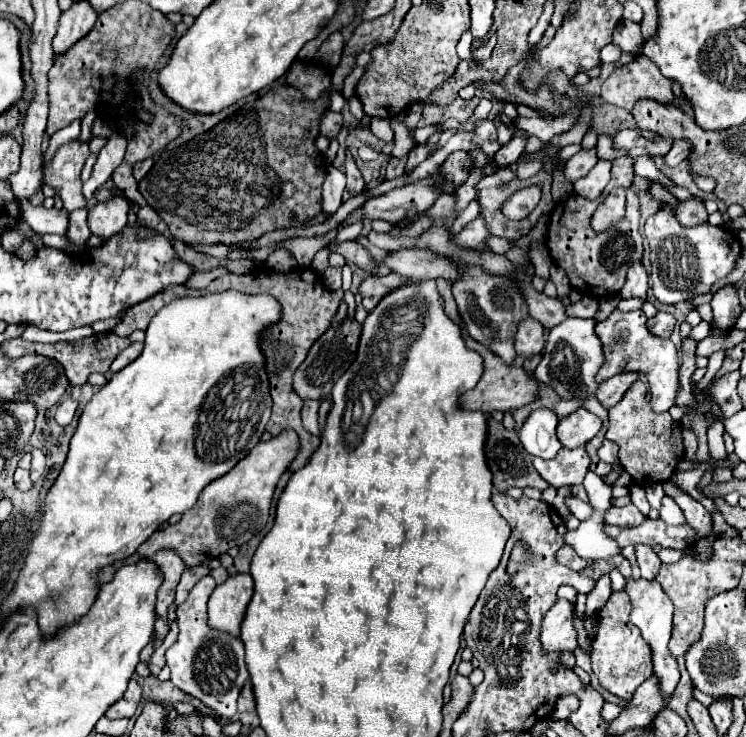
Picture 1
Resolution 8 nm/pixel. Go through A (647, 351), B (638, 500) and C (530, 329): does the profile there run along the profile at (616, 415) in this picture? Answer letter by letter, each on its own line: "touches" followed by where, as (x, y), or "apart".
A: touches (656, 411)
B: touches (638, 484)
C: apart

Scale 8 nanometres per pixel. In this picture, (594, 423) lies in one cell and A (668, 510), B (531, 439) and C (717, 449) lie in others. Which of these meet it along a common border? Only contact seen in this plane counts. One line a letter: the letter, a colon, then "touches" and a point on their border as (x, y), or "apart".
A: apart
B: touches (557, 434)
C: apart

